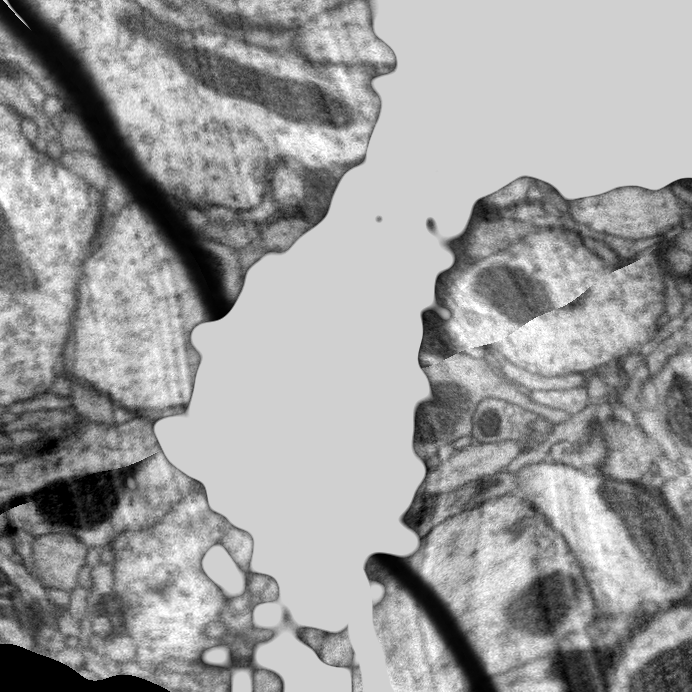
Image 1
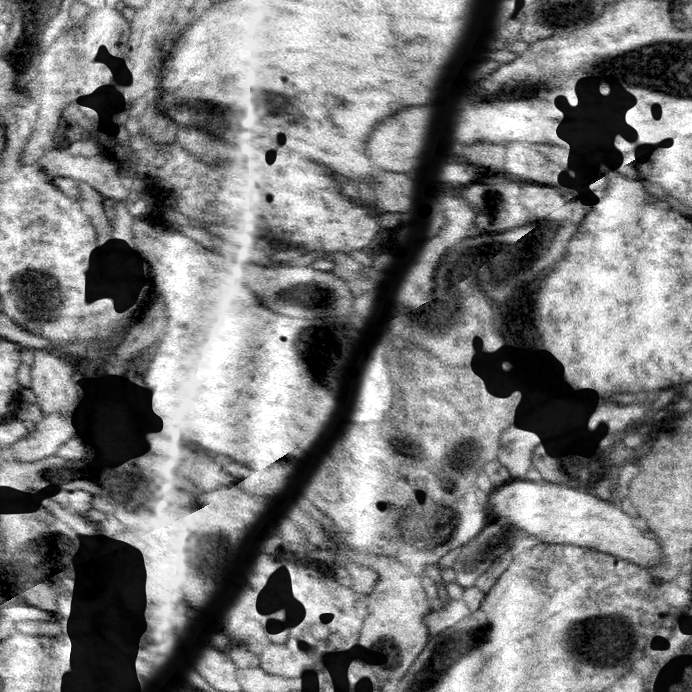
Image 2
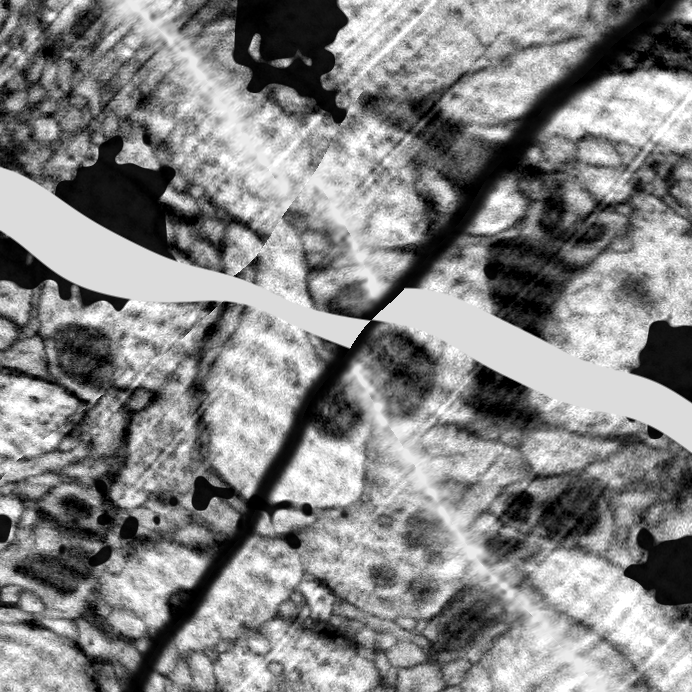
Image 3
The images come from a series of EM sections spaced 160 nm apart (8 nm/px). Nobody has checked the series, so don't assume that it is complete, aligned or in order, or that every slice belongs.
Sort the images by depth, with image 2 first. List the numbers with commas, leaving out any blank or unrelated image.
2, 3, 1

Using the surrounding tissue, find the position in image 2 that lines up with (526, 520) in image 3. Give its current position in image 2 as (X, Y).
(538, 477)

